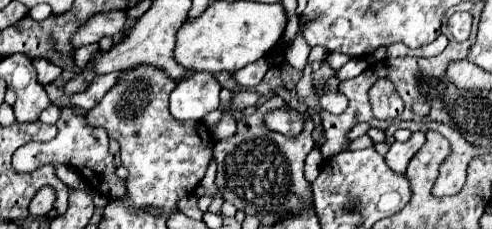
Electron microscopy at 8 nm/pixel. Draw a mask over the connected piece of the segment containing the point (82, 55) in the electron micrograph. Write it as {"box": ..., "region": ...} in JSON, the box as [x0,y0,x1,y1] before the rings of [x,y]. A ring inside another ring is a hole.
{"box":[73,43,99,69],"region":[[[93,43],[76,49],[73,52],[73,56],[75,57],[75,61],[77,61],[77,65],[83,69],[83,67],[89,63],[89,59],[91,59],[97,51],[99,51],[99,45]]]}

